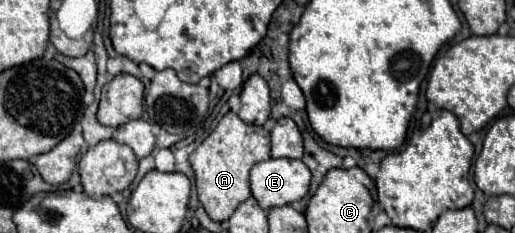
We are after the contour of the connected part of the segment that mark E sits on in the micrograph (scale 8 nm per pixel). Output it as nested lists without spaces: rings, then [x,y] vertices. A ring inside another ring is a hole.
[[[270,158],[258,162],[250,172],[252,196],[264,210],[286,206],[308,194],[310,178],[312,174],[302,160]]]

